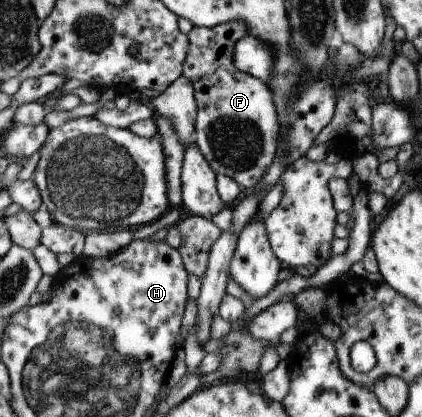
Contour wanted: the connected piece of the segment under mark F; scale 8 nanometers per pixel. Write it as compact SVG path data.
M240 19L216 24L214 27L193 26L187 33L189 49L182 67L182 75L192 84L197 101L194 131L196 147L216 173L234 178L242 192L256 187L262 181L262 176L268 171L276 155L278 138L278 113L274 107L270 87L261 79L238 71L232 59L234 47L245 35L246 25Z

